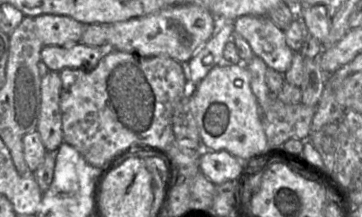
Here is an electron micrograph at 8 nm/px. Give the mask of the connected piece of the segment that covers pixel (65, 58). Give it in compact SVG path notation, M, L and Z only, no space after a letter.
M83 43L70 47L47 45L41 50L41 60L50 71L60 72L65 68L90 71L98 65L105 53L103 47L92 47Z

